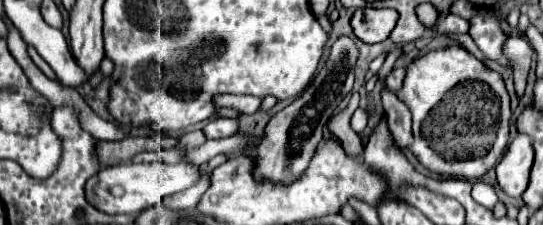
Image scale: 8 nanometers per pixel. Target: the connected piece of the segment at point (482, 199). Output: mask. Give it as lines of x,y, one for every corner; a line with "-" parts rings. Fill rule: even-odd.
476,182
476,184
472,186
472,198
474,198
478,204
482,204
484,208
494,208
494,204
498,202
494,188
492,188
490,184
484,184
484,182

